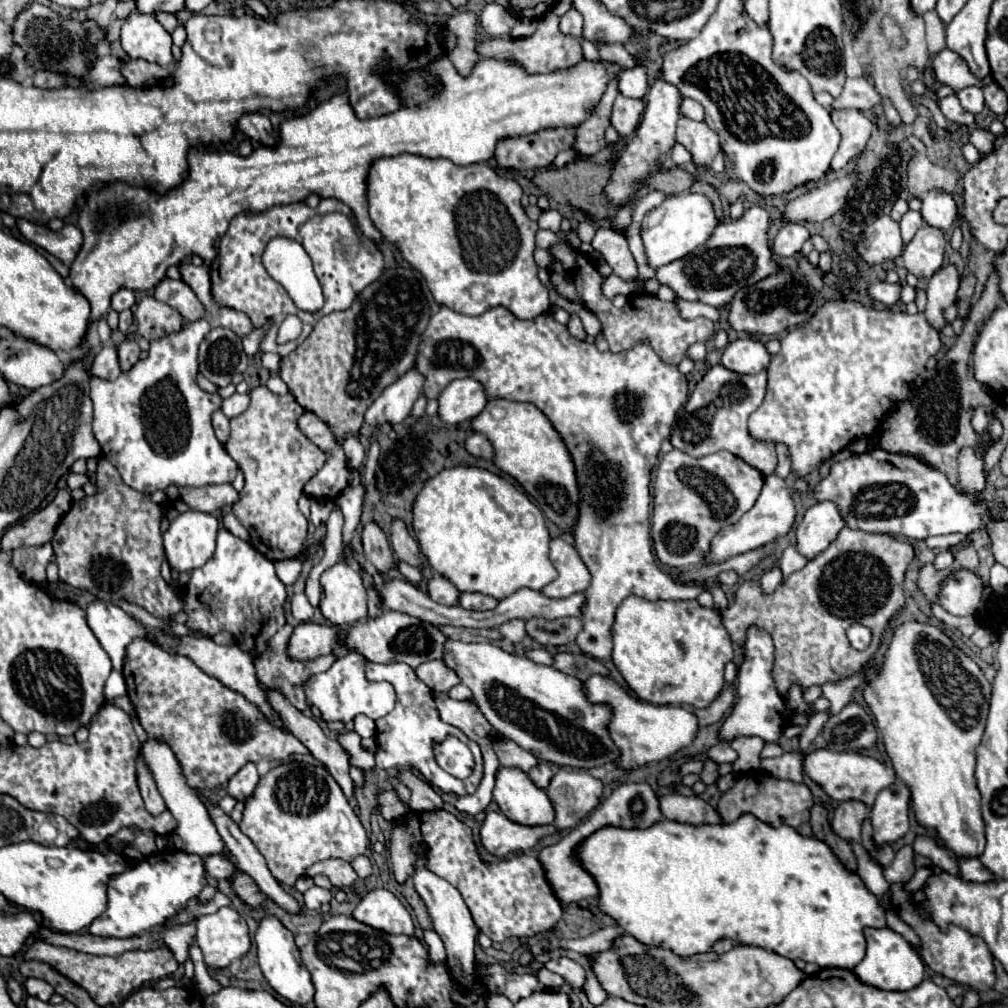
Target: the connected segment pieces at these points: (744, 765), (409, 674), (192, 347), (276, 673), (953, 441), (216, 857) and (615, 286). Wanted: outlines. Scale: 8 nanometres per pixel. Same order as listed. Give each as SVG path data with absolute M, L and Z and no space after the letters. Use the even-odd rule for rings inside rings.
M736 738L732 748L738 752L738 758L732 764L734 774L748 774L760 768L760 750L764 742L760 738Z
M368 662L366 666L366 678L368 680L386 680L396 688L396 706L390 714L382 716L376 720L376 740L378 740L378 750L376 750L376 768L414 768L418 774L422 774L426 778L428 784L438 786L442 792L450 792L456 796L466 796L472 794L482 776L484 776L484 760L480 754L480 746L476 742L472 742L462 730L444 724L438 716L436 704L434 704L434 694L432 690L416 676L414 668L410 668L408 664L402 662L394 662L394 664L376 664L376 662ZM446 736L456 736L458 740L462 740L470 752L474 754L474 770L468 778L460 780L450 776L446 770L442 770L436 762L432 744L442 742Z
M180 264L182 280L192 288L206 312L200 320L186 322L178 332L166 334L150 344L148 358L136 362L116 380L90 380L90 398L94 402L92 430L102 446L102 456L112 462L124 484L138 492L152 494L170 484L206 486L232 482L238 466L218 442L210 416L220 408L222 398L204 392L196 384L198 346L212 328L230 328L238 336L248 336L254 328L244 312L218 308L210 294L208 266Z
M284 626L282 630L276 632L276 636L268 642L268 652L258 656L254 666L256 666L256 676L260 682L268 682L268 686L272 690L278 690L280 694L284 694L300 712L304 712L308 706L306 706L306 698L304 698L304 682L312 676L312 674L318 674L318 672L326 672L332 664L334 664L334 656L320 656L320 658L314 658L314 660L306 660L306 662L300 662L300 660L294 660L290 656L286 656L286 644L292 636L292 630L294 626Z
M992 272L988 284L982 292L982 298L970 310L966 326L958 336L958 342L946 352L944 358L936 362L936 370L924 370L912 384L910 394L902 404L896 404L894 412L882 422L880 432L874 434L874 446L886 452L902 452L908 456L918 456L918 460L930 464L938 472L946 474L954 488L982 494L986 486L986 476L982 472L984 460L976 456L976 446L980 444L980 436L974 432L970 418L976 406L990 406L992 398L984 384L974 380L972 368L972 350L976 338L990 318L990 314L998 308L1002 294L998 290L998 274Z
M212 854L204 860L204 866L206 866L206 872L220 880L220 878L230 878L234 872L236 872L236 866L230 858L226 858L224 854Z
M610 274L610 276L606 278L602 290L604 290L604 296L608 296L608 298L614 298L616 294L628 296L628 294L634 294L634 292L636 292L636 294L638 294L638 292L644 292L644 282L642 282L640 278L622 280L620 276Z

